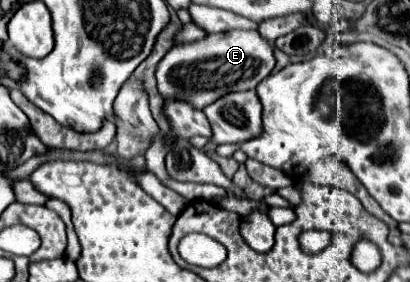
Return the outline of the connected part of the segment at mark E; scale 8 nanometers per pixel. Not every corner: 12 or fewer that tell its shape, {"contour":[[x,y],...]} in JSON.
{"contour":[[258,31],[174,45],[158,93],[204,109],[276,65]]}

